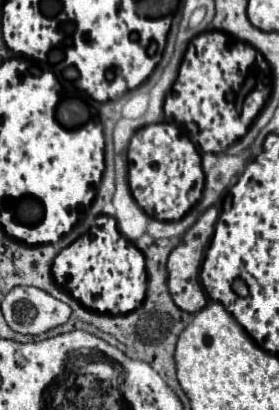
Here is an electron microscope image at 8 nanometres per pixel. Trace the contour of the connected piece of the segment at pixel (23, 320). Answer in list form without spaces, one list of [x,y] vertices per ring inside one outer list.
[[[13,287],[1,305],[7,325],[23,335],[41,335],[67,323],[71,307],[43,289]]]

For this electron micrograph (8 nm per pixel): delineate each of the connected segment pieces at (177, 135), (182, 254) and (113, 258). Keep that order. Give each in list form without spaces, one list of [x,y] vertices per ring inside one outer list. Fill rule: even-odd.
[[[155,123],[139,129],[129,147],[129,185],[139,207],[153,219],[177,221],[199,199],[205,185],[201,155],[173,123]]]
[[[209,207],[199,219],[197,223],[183,235],[181,243],[171,251],[169,255],[169,261],[167,261],[167,269],[169,269],[169,291],[171,291],[171,297],[173,301],[177,303],[177,307],[181,307],[183,311],[187,313],[197,313],[201,311],[209,297],[199,281],[199,269],[201,269],[201,263],[203,263],[203,257],[205,257],[205,251],[207,251],[207,245],[213,237],[213,231],[215,231],[215,221],[219,217],[219,209],[217,207]]]
[[[99,215],[85,235],[55,257],[53,277],[57,285],[69,291],[83,307],[111,315],[135,311],[143,303],[147,289],[143,253],[139,253],[139,249],[119,233],[117,221],[109,215]]]

